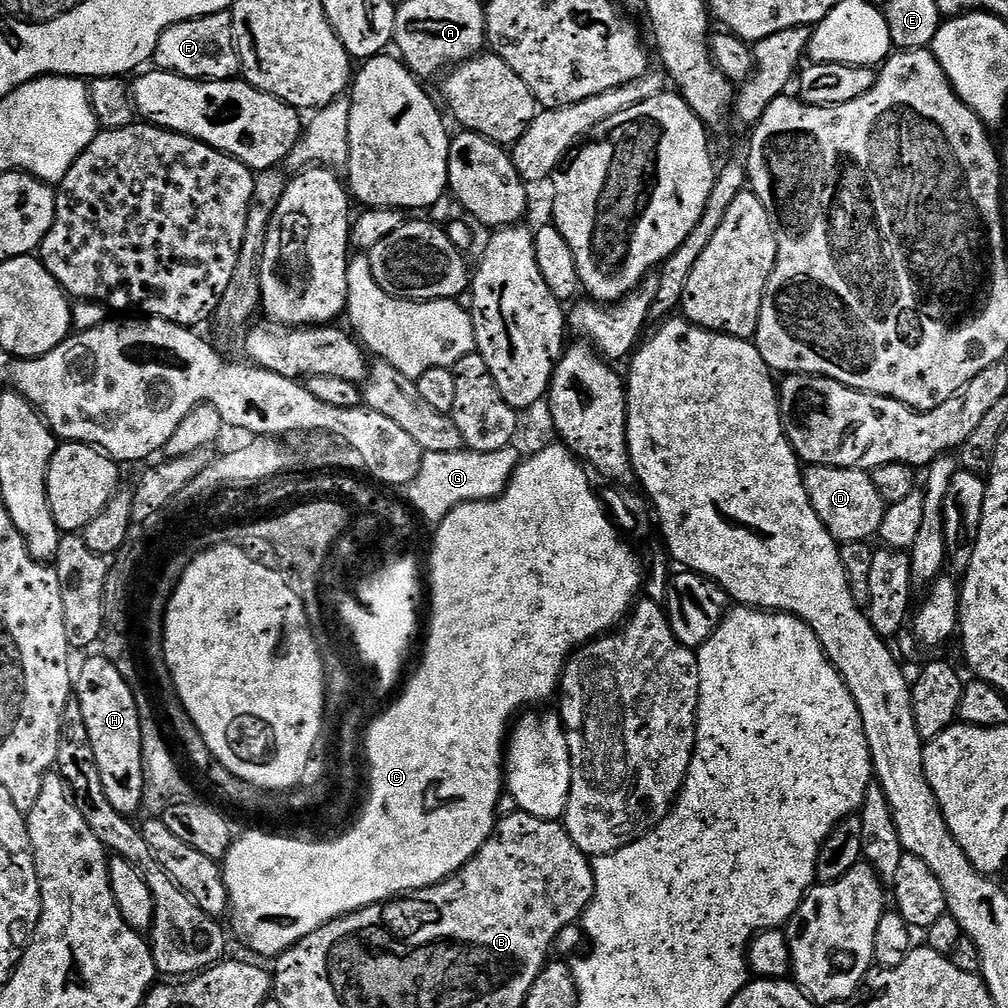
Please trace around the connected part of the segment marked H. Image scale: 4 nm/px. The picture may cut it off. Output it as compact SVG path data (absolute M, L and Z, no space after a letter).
M95 654L95 656L92 656L89 658L88 661L85 662L84 665L79 665L78 671L75 673L74 676L74 696L75 699L80 701L80 705L82 706L82 718L86 718L86 731L90 734L90 746L94 750L94 759L98 761L98 775L102 777L102 786L106 789L106 798L110 798L110 803L114 805L114 810L118 810L122 815L127 816L129 818L135 817L135 812L138 813L143 809L144 807L144 767L142 766L142 730L140 729L140 715L138 714L138 706L134 702L134 694L130 690L130 686L126 682L126 678L122 678L122 674L118 670L118 666L116 665L115 659L108 659L107 656L103 656L101 654Z

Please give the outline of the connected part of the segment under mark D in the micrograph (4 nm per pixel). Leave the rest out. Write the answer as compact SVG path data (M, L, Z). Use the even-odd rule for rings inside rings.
M813 464L804 468L804 485L818 518L822 518L826 530L837 542L856 544L879 533L886 505L867 471Z

